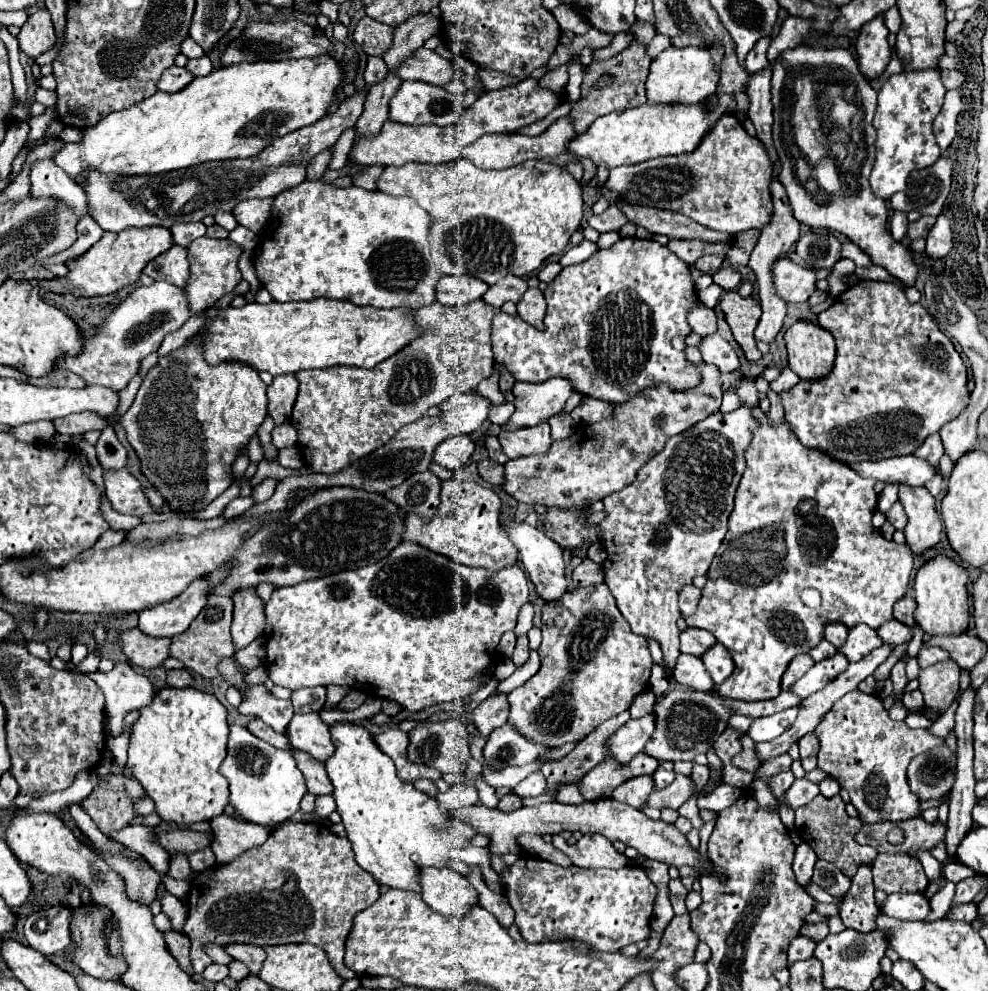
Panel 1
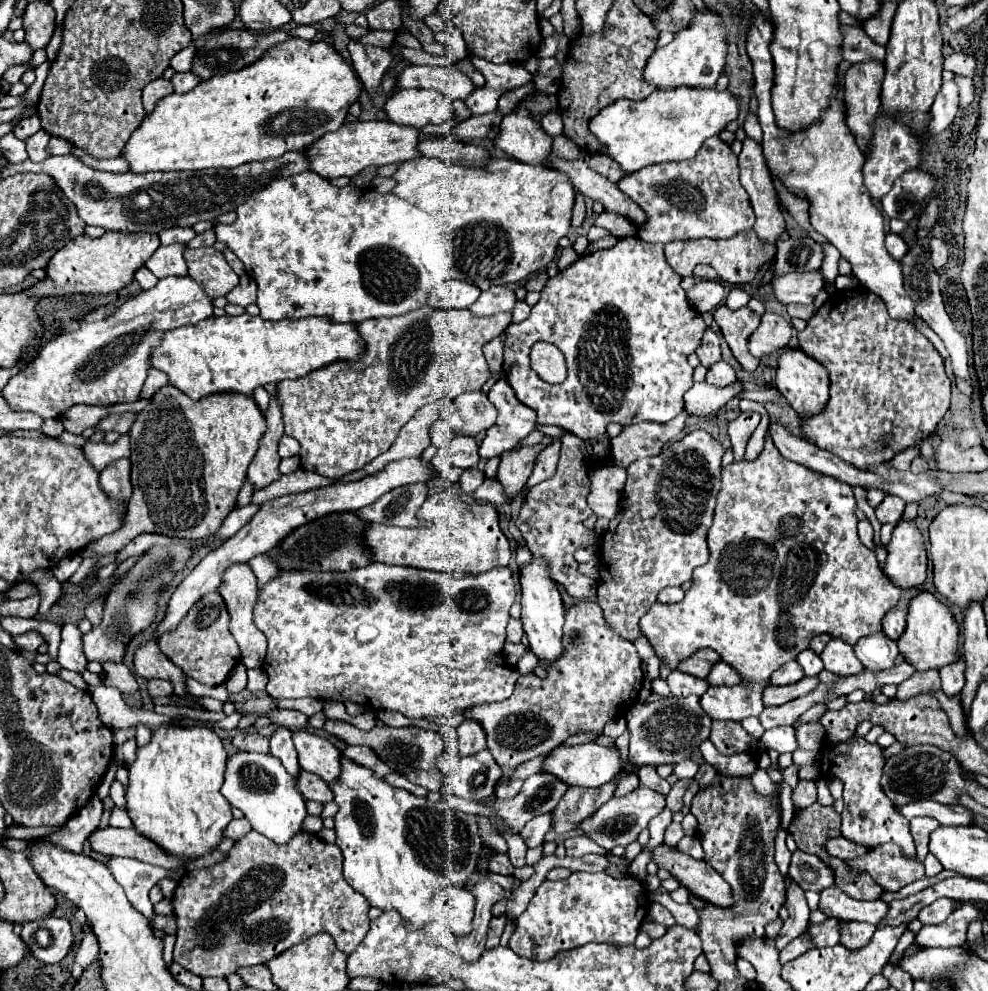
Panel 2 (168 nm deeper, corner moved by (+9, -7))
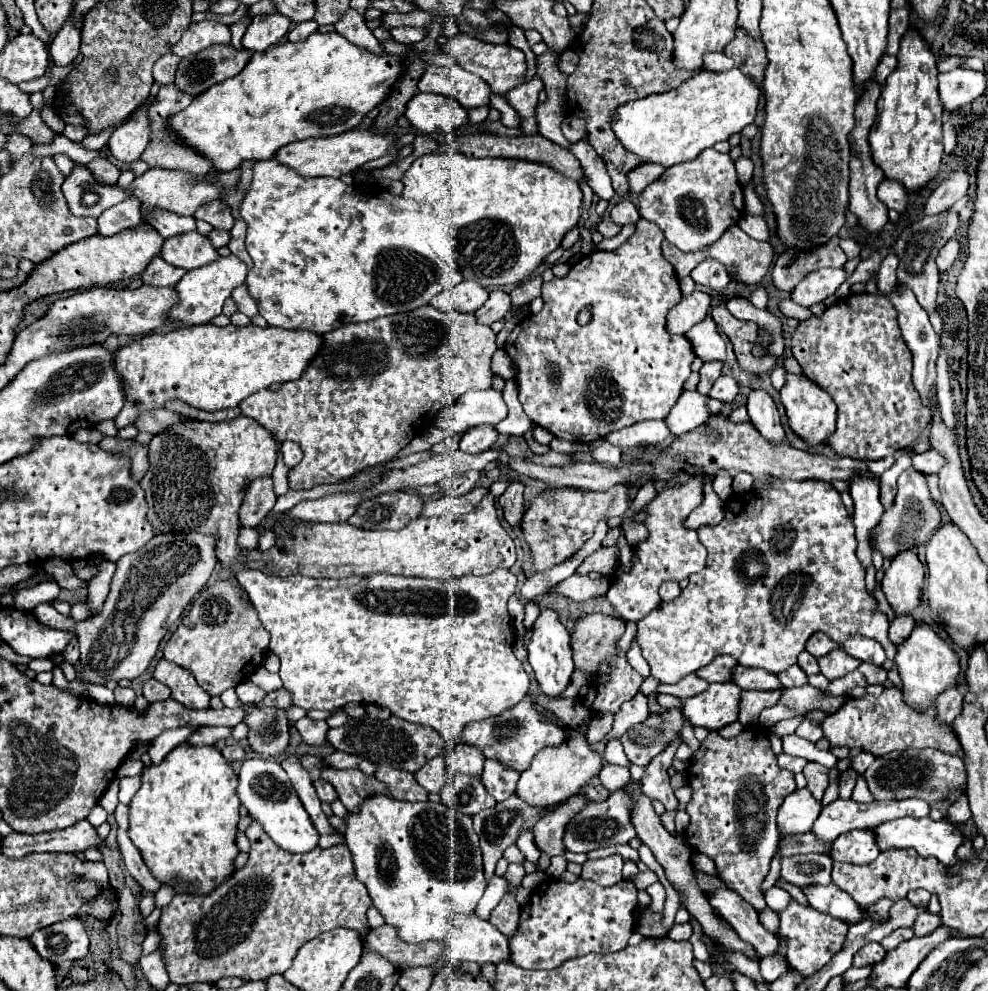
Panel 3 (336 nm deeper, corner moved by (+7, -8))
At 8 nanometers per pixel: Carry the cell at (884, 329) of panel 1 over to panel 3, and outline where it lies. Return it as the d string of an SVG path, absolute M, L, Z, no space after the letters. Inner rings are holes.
M854 294L838 300L830 308L824 310L820 318L812 316L798 324L792 334L792 354L804 370L804 376L814 384L822 386L838 406L838 426L836 432L828 438L830 448L838 456L848 456L854 460L880 460L884 456L892 456L896 450L910 448L914 440L920 438L922 430L930 424L930 408L922 406L918 390L912 384L912 360L910 350L906 348L900 328L898 328L898 312L888 298L878 294Z

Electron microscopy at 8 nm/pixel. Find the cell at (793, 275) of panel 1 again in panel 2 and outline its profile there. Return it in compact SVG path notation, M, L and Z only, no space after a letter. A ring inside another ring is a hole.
M820 271L810 273L788 273L772 279L772 289L782 305L790 303L814 303L816 293L824 287Z

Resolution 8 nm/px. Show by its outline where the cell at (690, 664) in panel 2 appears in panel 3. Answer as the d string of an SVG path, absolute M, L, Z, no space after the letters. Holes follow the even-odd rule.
M716 656L708 666L700 668L696 674L706 682L730 682L734 666L738 666L734 656Z

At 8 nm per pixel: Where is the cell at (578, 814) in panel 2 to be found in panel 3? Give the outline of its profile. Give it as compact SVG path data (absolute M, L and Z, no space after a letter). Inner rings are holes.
M572 796L566 804L558 806L554 812L546 814L534 828L534 844L538 844L538 850L548 854L548 856L558 856L564 854L564 844L562 844L562 836L564 836L564 826L570 822L570 818L574 818L578 814L578 810L588 804L590 800L586 800L584 796Z

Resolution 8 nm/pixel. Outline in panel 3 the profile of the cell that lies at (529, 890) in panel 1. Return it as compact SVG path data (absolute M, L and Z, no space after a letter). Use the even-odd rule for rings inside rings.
M578 878L574 884L562 880L540 882L530 896L530 918L520 922L516 934L510 938L512 962L522 968L550 970L590 952L610 954L626 948L634 932L636 894L636 886L626 880L610 888L584 878Z

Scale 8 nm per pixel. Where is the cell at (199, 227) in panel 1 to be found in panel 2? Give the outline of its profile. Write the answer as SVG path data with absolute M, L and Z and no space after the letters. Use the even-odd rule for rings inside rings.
M172 227L172 229L166 229L160 233L162 245L172 245L172 243L188 245L194 237L196 237L194 229L188 229L188 227Z

